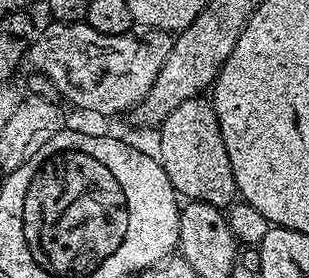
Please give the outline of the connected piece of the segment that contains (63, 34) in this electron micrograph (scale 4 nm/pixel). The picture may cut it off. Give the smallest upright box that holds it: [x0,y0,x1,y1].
[27,23,174,115]

